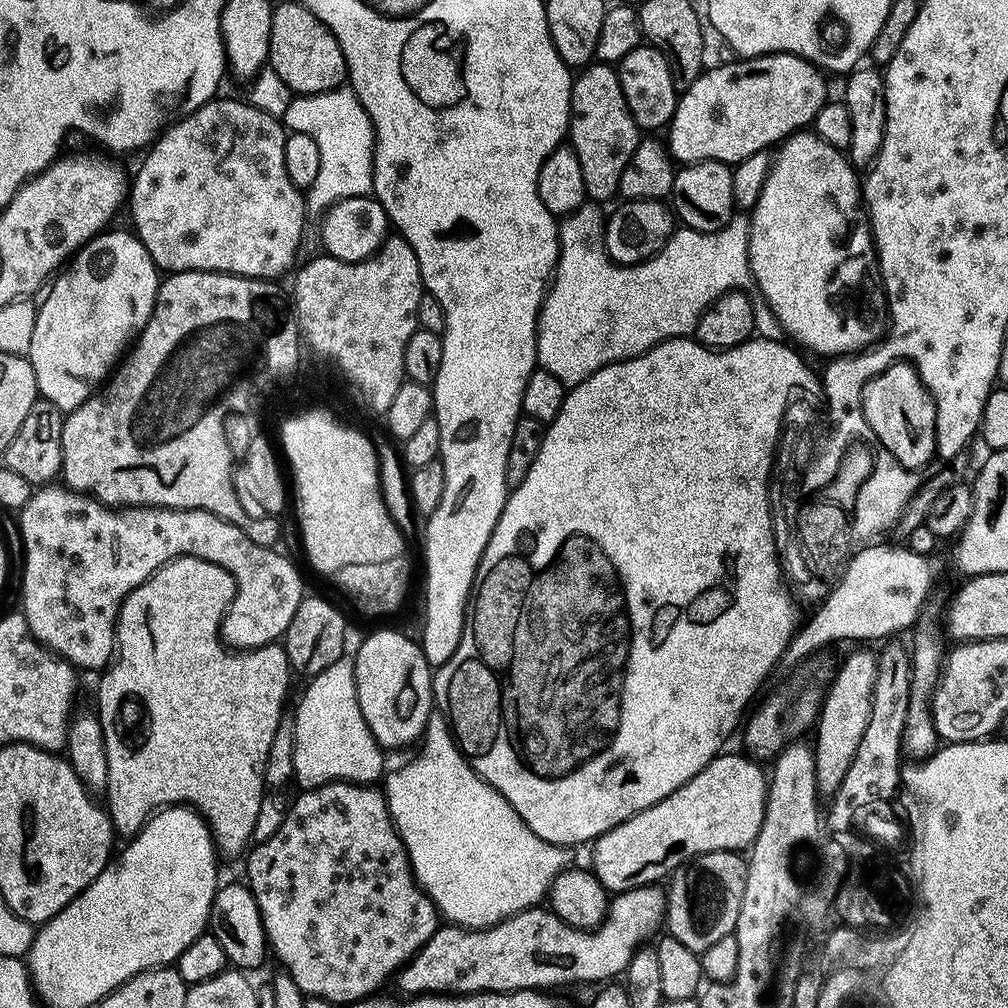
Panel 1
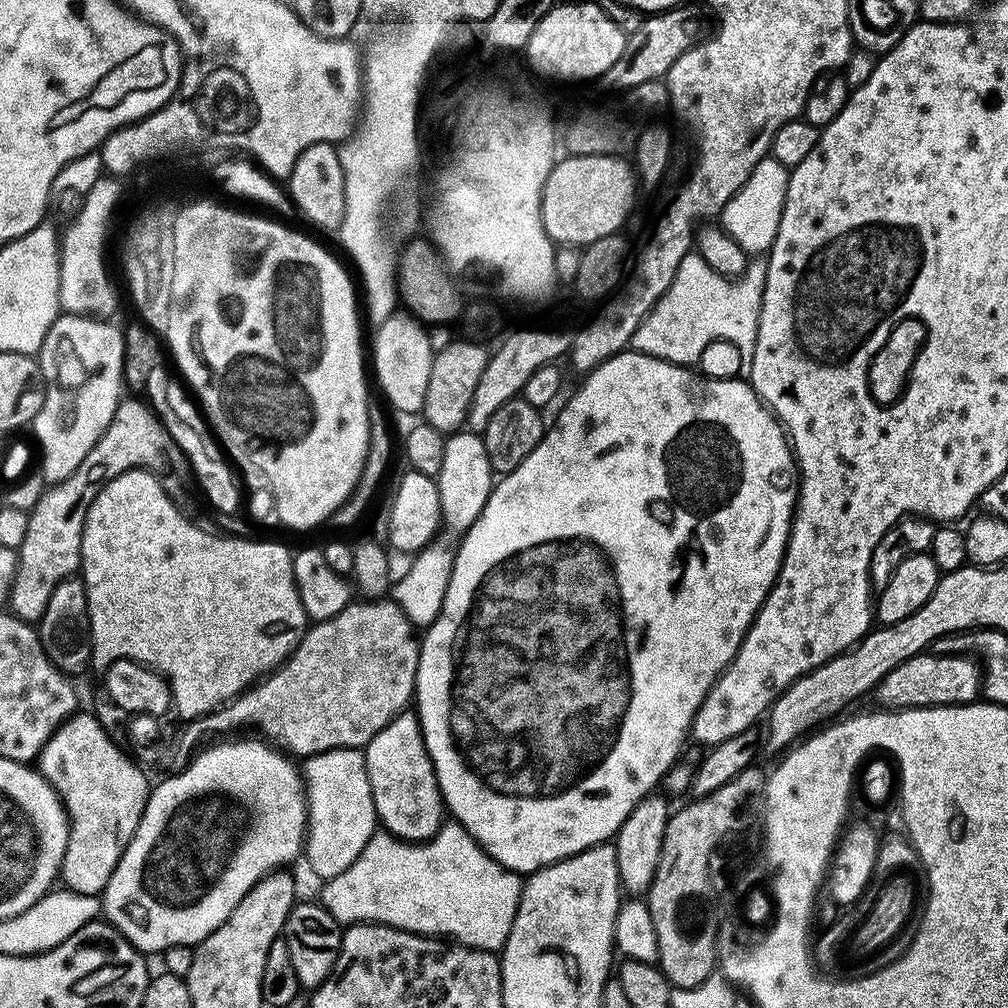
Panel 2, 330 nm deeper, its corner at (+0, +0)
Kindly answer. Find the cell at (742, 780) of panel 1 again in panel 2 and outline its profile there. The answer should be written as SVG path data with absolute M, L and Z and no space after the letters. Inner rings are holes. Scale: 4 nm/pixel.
M931 650L906 658L874 689L877 705L888 710L897 708L941 708L951 704L970 704L982 692L982 668L968 654L937 654Z

